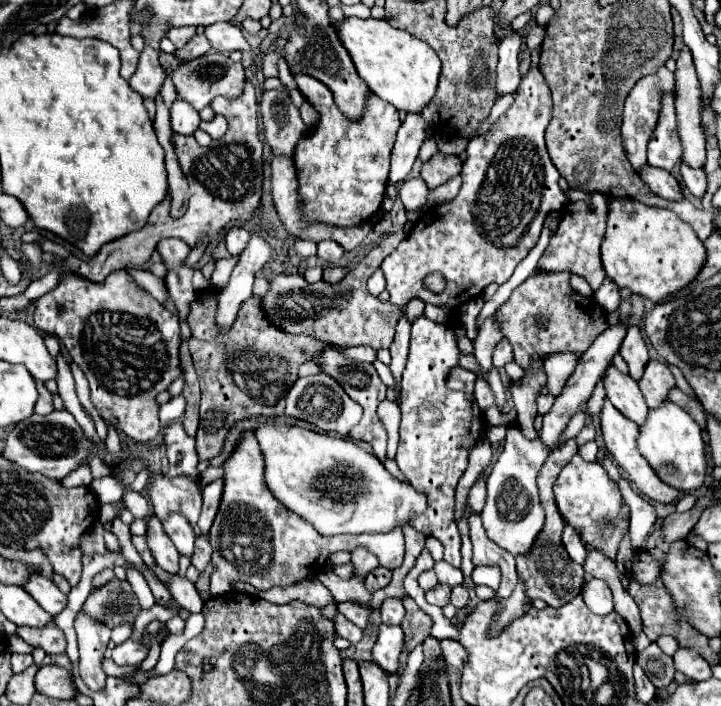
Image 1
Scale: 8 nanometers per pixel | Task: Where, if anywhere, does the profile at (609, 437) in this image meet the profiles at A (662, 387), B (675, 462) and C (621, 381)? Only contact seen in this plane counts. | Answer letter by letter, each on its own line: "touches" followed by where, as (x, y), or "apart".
A: apart
B: touches (650, 464)
C: touches (620, 411)

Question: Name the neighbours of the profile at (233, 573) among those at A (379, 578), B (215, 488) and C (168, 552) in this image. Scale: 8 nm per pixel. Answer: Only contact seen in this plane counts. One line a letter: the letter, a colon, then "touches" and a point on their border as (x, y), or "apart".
A: touches (386, 567)
B: touches (218, 506)
C: apart

